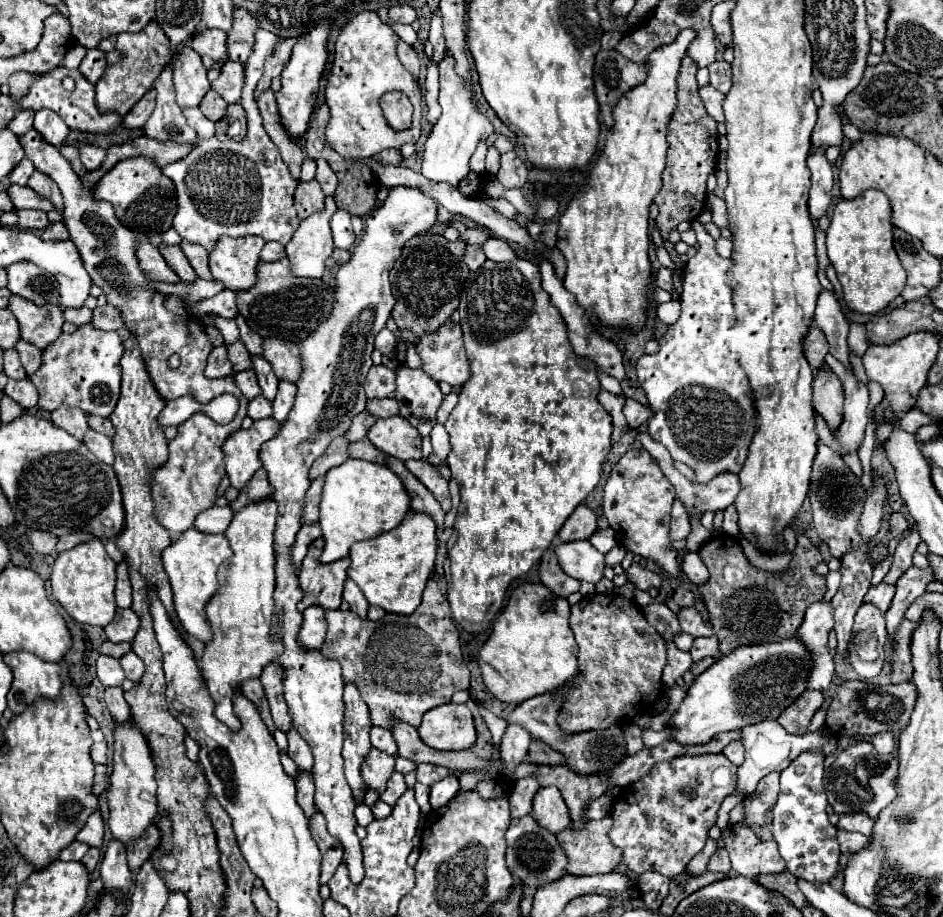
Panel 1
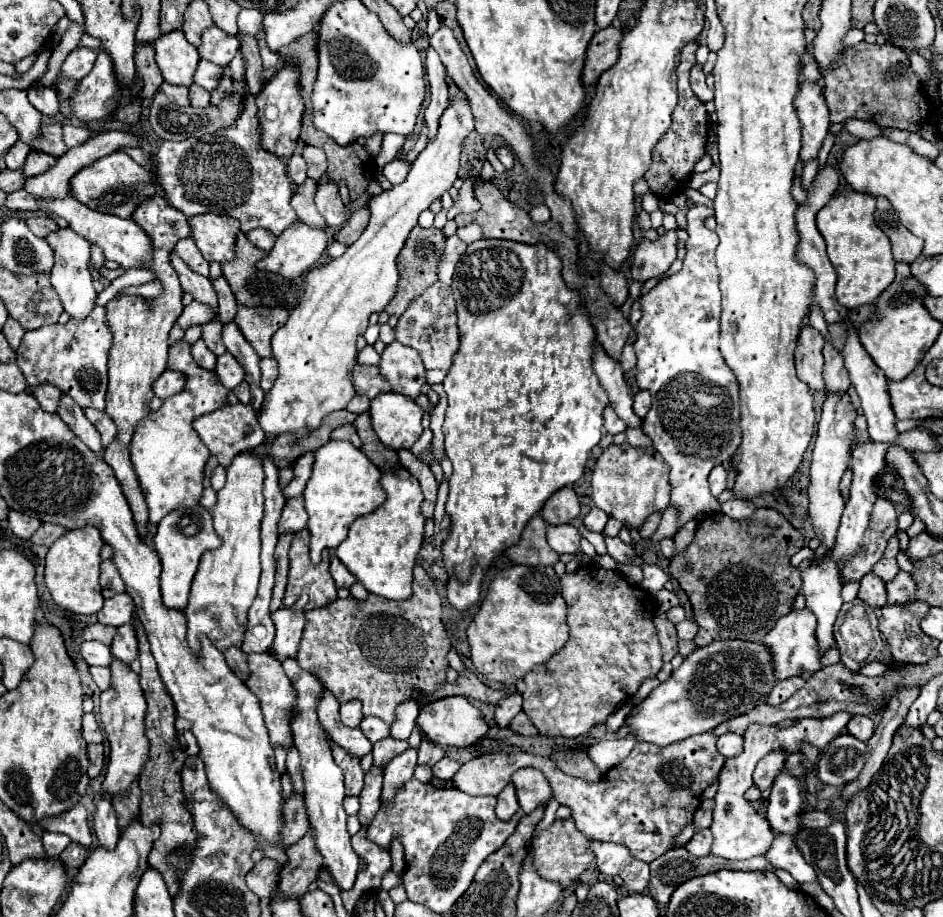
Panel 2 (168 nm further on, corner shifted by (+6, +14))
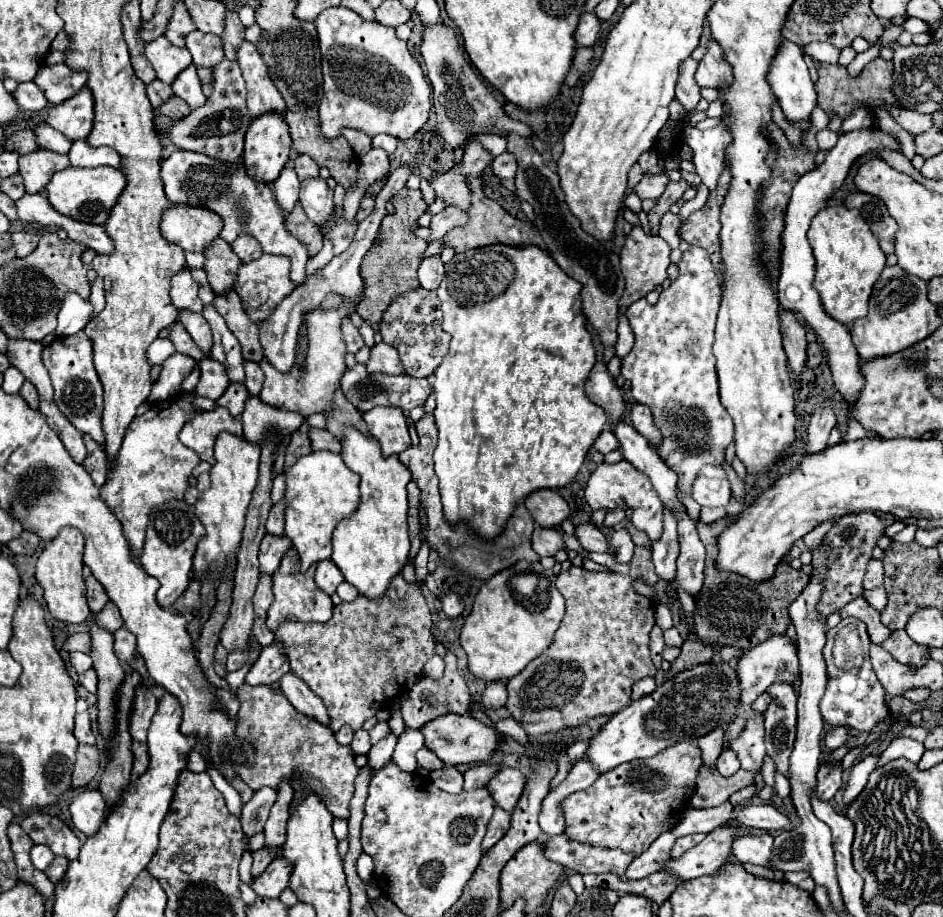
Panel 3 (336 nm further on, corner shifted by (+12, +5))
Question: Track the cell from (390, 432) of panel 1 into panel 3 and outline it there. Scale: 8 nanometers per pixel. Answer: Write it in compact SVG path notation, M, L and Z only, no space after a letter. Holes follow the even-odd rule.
M374 407L364 413L364 421L386 457L398 455L410 447L406 417L396 407Z

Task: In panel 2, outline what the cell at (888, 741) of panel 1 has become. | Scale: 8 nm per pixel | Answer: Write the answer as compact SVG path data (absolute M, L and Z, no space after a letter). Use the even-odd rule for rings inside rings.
M852 716L852 720L846 724L848 734L852 734L854 738L866 742L872 736L874 730L874 722L868 716Z

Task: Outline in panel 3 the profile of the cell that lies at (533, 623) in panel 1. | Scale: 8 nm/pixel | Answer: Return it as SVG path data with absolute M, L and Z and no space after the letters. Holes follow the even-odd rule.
M516 567L500 571L480 587L472 613L460 631L460 645L468 655L468 669L486 683L508 683L530 661L542 655L554 643L554 633L564 617L564 597L558 591L546 591L546 599L526 599L526 603L518 603L514 591L510 591L510 575L514 575L514 571Z

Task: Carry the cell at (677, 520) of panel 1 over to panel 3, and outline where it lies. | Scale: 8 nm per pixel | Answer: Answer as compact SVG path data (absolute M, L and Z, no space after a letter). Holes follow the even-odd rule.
M624 527L614 531L614 535L610 537L610 547L612 547L612 553L616 557L618 563L628 563L632 557L634 557L634 541L630 537L630 531L626 531Z

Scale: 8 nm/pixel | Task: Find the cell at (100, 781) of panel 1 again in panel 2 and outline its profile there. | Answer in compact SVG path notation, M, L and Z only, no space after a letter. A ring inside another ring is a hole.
M88 744L88 760L90 760L88 776L96 778L102 770L102 766L104 766L104 748L102 748L102 744Z

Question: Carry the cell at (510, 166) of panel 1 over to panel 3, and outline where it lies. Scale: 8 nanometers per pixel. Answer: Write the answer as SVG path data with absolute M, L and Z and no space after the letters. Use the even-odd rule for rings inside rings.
M502 153L492 161L492 171L500 179L512 179L516 175L516 161L510 153Z

